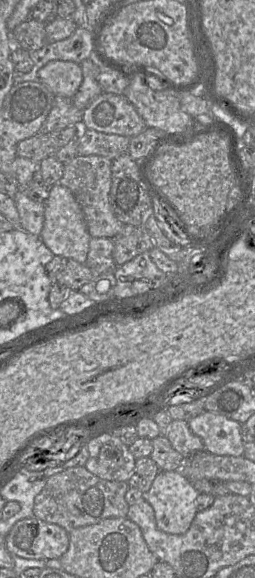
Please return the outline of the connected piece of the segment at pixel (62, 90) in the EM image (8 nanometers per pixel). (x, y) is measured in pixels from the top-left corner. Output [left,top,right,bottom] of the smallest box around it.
[37,60,83,98]

